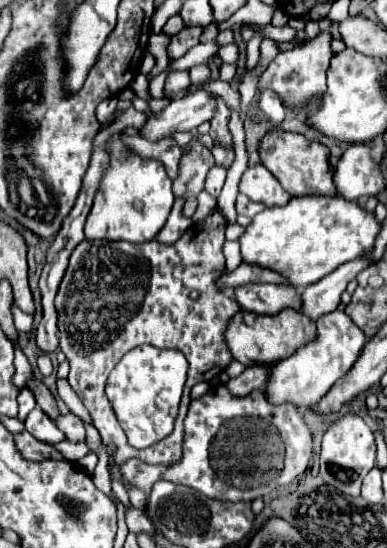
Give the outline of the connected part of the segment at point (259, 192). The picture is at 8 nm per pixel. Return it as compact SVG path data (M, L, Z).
M264 165L246 169L240 179L238 191L246 195L250 201L264 203L266 207L286 205L290 201L290 195L280 187L276 177Z

